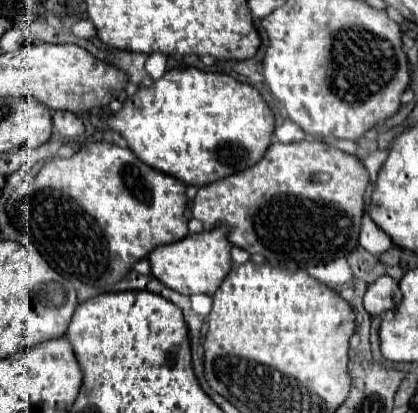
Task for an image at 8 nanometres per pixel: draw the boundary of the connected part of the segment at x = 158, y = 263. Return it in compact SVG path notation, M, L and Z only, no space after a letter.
M218 226L210 232L204 230L200 234L188 234L186 238L174 242L174 244L160 246L148 258L152 264L152 274L160 282L164 282L168 288L172 288L180 294L186 294L186 296L190 296L190 294L212 296L232 268L230 248L232 248L232 244L228 240L228 228Z

